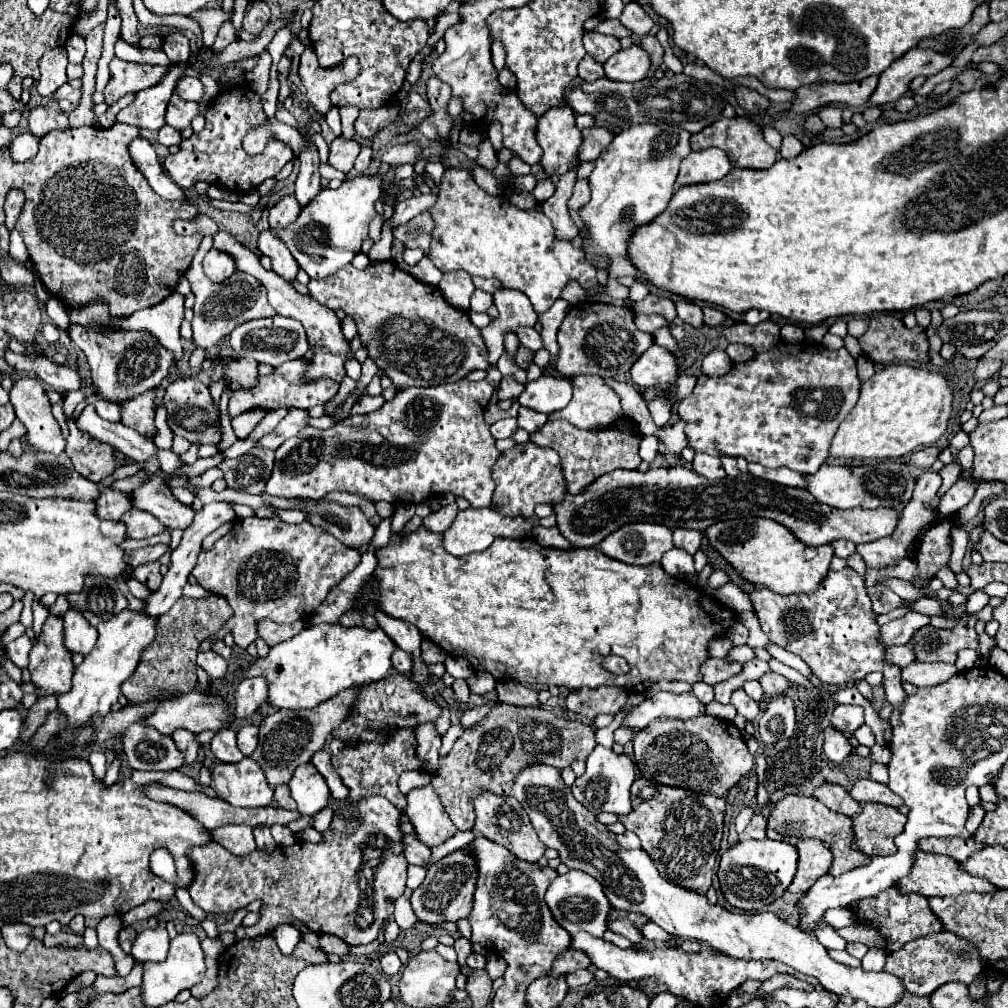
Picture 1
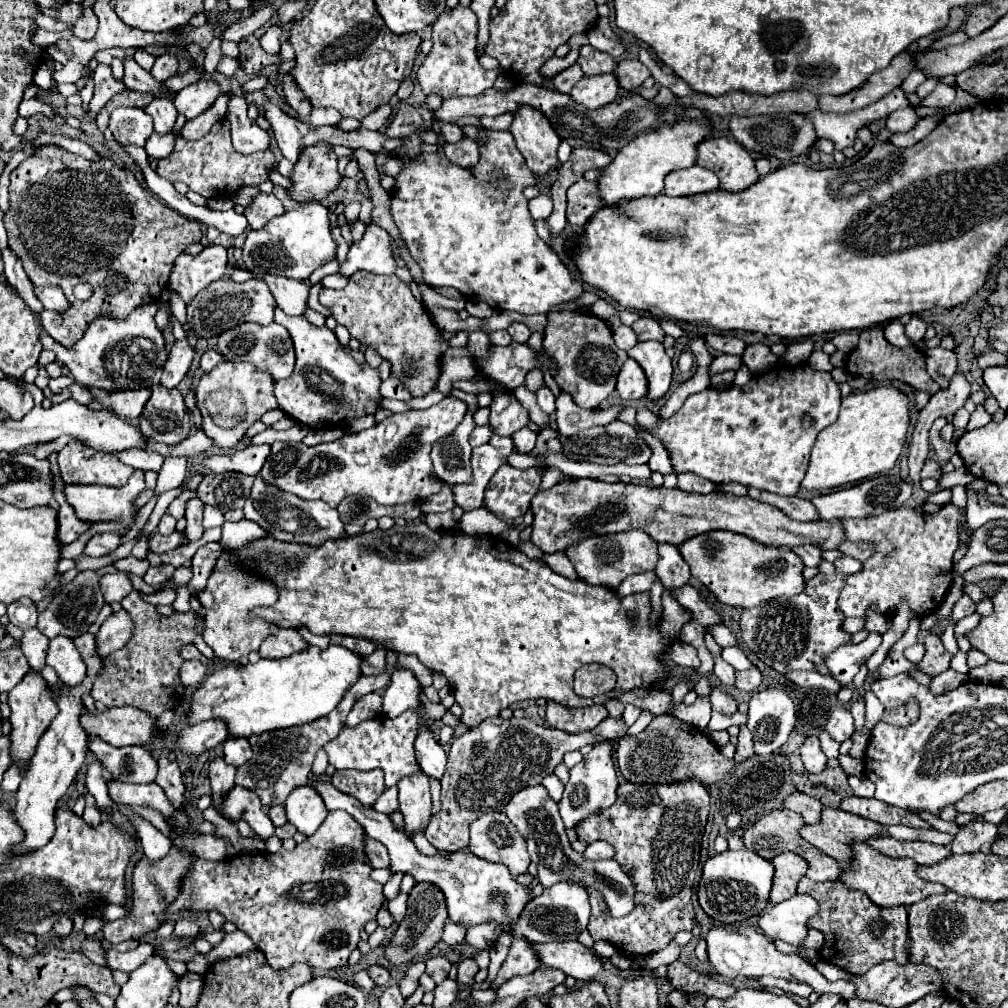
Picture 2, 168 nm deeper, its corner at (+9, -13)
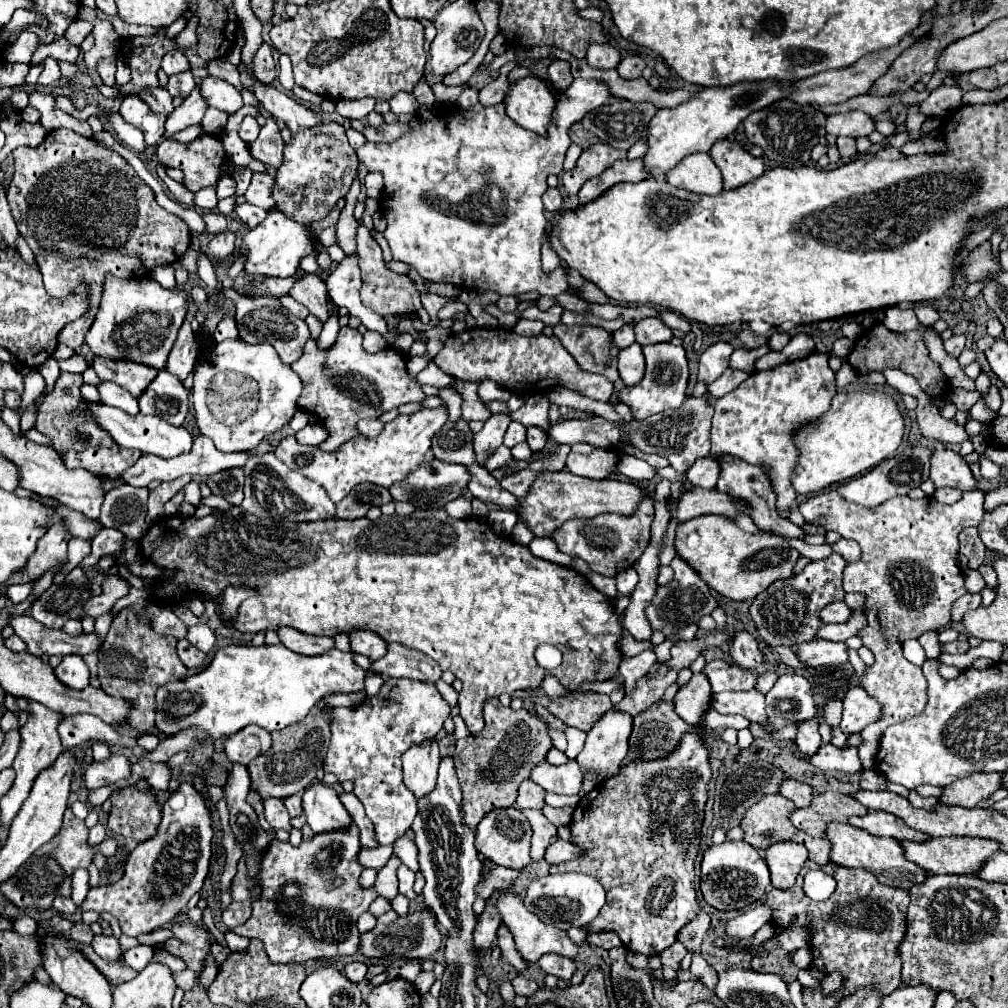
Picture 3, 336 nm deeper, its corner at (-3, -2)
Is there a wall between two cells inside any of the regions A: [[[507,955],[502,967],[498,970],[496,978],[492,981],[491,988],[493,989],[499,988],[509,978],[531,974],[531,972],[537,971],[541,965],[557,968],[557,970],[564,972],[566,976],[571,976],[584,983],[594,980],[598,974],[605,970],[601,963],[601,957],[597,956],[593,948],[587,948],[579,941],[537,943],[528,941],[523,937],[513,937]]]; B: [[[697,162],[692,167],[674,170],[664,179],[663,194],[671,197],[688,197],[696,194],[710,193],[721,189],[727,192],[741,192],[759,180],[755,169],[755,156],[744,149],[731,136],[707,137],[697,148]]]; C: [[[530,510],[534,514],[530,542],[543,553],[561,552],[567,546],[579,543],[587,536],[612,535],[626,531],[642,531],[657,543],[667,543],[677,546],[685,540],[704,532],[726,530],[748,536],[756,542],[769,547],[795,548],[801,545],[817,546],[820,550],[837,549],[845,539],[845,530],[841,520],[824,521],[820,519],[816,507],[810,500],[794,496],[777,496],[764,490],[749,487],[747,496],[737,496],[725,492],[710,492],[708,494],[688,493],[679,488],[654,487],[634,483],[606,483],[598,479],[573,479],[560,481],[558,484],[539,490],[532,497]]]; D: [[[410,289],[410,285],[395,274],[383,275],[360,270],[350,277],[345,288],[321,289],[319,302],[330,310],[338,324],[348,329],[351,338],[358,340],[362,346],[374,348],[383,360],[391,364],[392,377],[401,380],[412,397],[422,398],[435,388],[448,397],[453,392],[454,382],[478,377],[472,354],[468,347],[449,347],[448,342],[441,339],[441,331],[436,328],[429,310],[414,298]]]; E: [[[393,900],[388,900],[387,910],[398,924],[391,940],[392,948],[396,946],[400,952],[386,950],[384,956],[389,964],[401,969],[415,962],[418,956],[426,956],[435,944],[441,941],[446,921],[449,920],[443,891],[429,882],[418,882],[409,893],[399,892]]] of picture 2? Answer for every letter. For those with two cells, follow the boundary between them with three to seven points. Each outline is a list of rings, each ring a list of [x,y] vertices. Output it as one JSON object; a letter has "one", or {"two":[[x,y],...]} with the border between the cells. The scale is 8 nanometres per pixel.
{"A":{"two":[[529,941],[530,947],[541,964]]},"B":{"two":[[695,165],[697,164],[710,170],[717,178],[719,188]]},"C":{"two":[[747,495],[753,499],[774,505],[792,519],[800,521],[819,519]]},"D":{"two":[[449,347],[440,359],[440,372],[436,387]]},"E":{"two":[[409,893],[406,901],[406,911],[398,925]]}}

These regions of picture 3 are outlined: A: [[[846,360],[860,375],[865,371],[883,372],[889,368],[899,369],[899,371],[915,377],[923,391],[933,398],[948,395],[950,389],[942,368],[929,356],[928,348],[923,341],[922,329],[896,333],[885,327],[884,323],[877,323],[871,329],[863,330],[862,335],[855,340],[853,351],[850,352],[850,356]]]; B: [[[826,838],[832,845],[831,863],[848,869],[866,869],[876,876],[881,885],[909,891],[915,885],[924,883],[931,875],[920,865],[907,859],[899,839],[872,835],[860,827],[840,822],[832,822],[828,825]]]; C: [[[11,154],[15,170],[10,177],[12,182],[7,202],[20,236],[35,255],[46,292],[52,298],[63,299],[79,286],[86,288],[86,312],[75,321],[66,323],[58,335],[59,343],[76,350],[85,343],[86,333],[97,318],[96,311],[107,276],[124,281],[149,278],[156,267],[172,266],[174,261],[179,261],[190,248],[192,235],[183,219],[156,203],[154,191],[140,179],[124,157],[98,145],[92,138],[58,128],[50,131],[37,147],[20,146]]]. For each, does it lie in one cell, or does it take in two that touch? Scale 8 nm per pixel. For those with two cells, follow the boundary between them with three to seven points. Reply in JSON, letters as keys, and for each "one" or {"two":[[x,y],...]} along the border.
{"A":"one","B":"one","C":"one"}

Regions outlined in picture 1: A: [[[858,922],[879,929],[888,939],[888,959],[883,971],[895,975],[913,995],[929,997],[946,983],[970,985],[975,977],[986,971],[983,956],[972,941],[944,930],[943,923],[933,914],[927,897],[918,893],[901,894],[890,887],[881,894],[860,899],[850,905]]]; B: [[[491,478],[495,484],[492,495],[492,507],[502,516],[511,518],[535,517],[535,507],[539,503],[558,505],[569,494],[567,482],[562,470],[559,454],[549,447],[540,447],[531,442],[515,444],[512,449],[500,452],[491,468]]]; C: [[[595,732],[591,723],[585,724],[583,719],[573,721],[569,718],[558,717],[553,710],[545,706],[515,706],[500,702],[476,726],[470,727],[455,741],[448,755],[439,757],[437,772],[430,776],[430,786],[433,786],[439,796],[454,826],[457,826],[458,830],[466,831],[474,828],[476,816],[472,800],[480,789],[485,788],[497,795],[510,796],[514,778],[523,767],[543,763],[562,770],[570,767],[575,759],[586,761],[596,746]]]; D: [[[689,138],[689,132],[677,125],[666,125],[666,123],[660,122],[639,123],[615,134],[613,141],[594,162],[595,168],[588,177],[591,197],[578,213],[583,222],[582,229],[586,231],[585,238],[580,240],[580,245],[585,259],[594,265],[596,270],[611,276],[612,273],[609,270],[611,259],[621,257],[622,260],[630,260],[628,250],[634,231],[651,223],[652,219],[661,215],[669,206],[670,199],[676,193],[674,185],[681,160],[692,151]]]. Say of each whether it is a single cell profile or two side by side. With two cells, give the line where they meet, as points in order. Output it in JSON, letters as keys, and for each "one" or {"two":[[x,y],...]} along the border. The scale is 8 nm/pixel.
{"A":{"two":[[943,930],[919,936],[909,940],[898,949],[888,952]]},"B":"one","C":"one","D":"one"}

